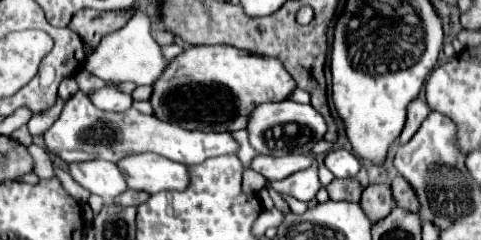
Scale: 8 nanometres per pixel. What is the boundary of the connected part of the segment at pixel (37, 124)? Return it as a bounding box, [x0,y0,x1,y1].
[27,98,63,136]

